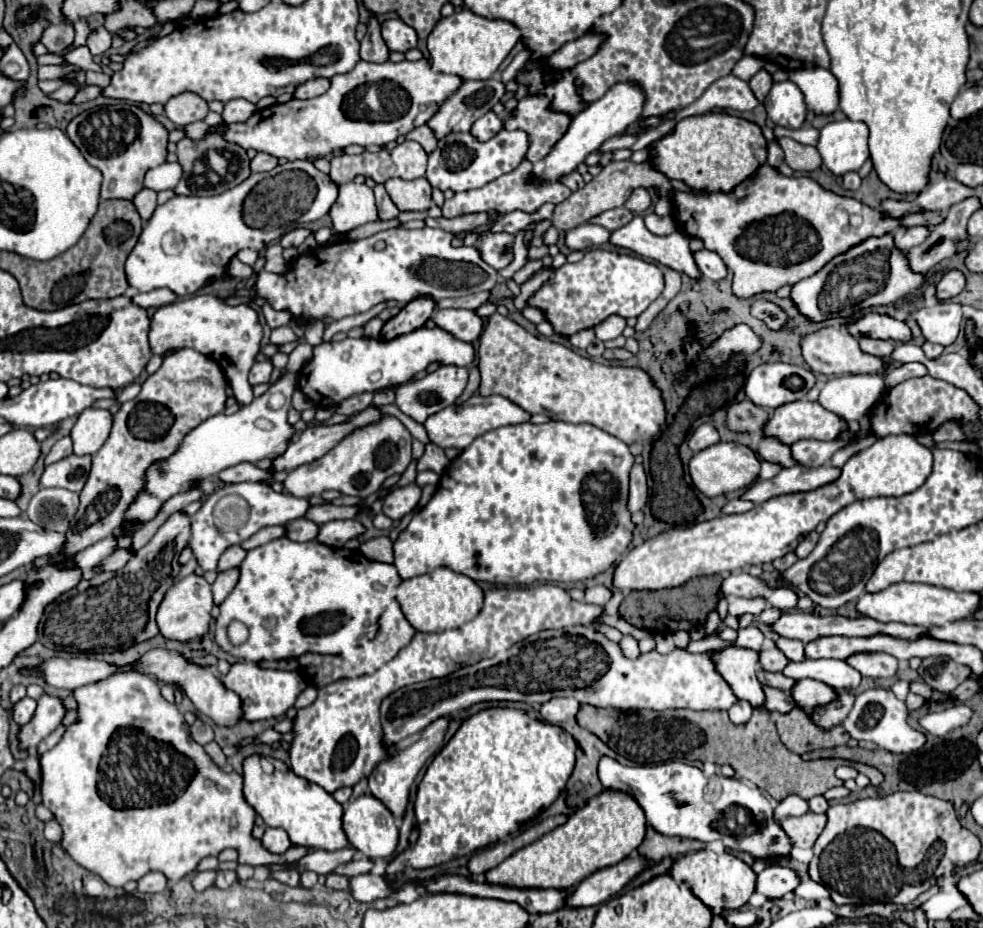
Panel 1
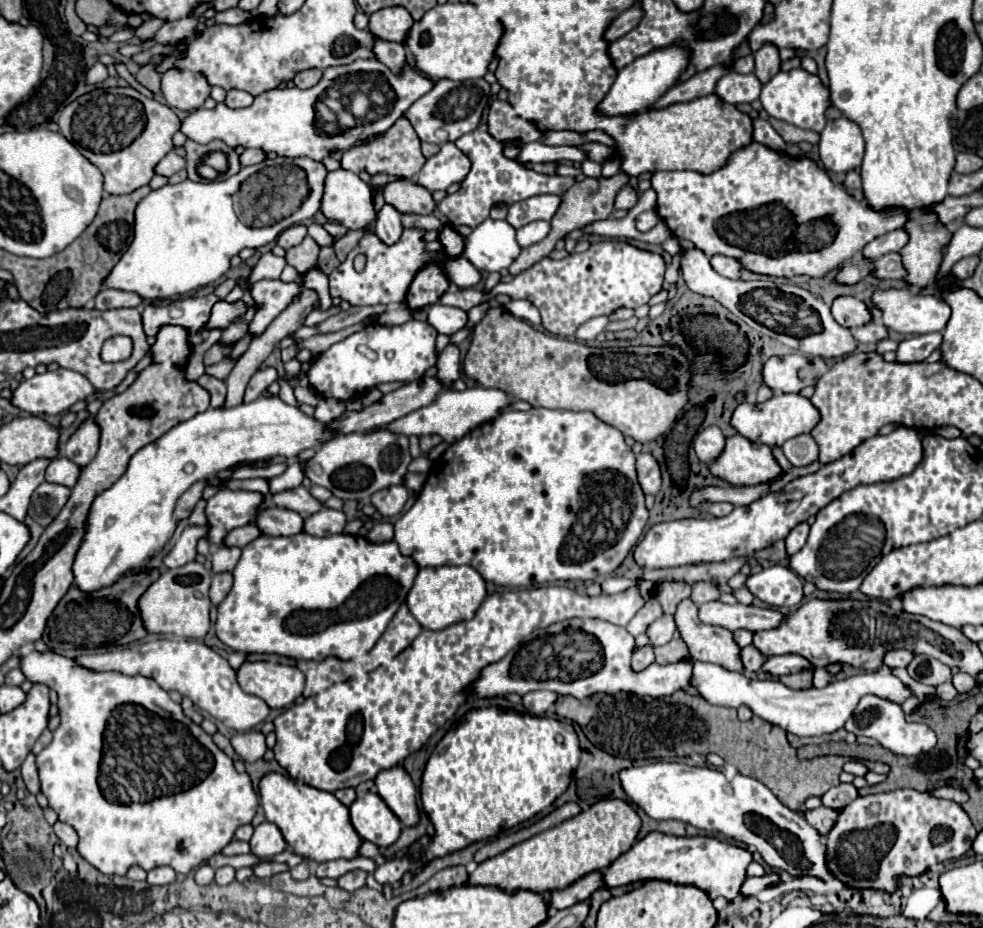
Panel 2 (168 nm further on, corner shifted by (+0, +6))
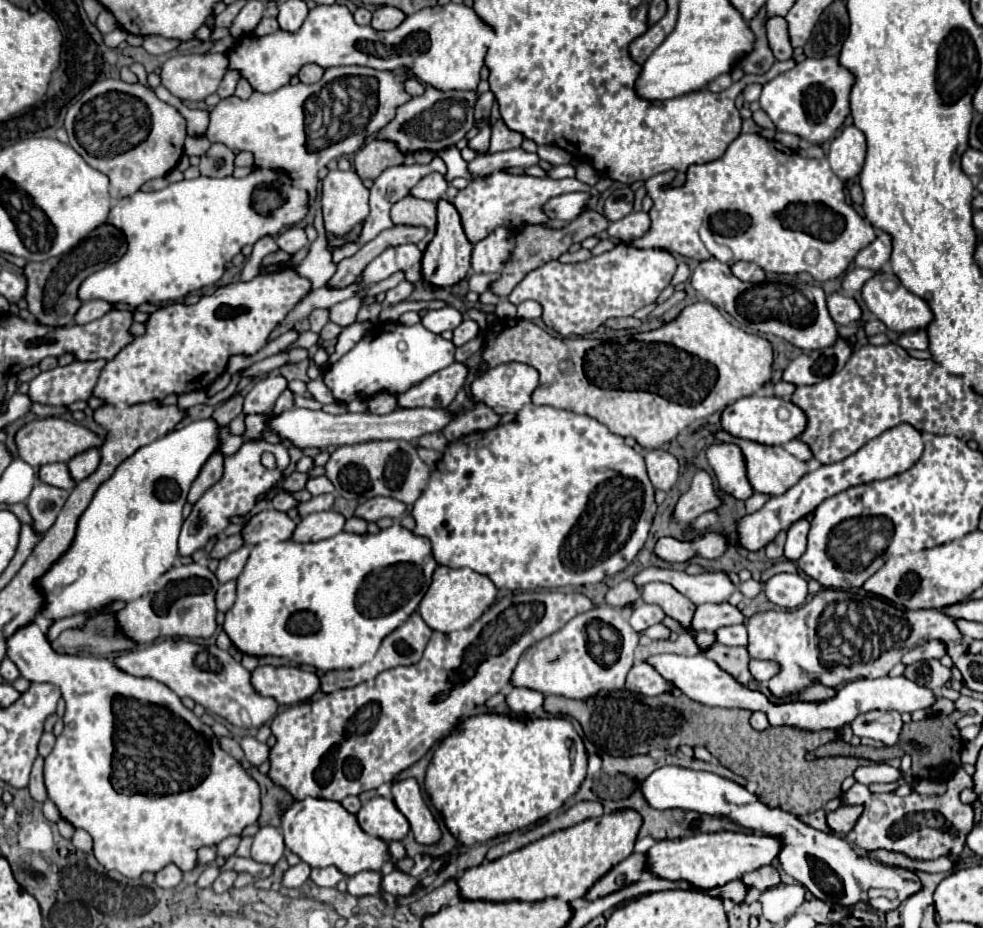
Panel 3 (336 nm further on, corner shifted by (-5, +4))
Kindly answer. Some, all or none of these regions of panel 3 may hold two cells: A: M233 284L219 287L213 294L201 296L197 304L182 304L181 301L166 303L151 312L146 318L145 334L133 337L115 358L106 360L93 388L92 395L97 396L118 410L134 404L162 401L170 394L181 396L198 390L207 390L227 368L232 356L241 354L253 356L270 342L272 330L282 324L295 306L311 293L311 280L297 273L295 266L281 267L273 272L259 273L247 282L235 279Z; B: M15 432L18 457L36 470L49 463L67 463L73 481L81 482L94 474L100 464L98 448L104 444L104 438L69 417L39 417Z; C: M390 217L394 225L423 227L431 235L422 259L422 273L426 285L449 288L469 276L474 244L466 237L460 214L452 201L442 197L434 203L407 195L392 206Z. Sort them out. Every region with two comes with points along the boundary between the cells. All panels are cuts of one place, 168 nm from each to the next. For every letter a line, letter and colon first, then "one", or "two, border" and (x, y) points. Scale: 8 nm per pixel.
A: one
B: two, border (97, 449), (91, 447), (81, 451), (66, 462)
C: two, border (436, 203), (436, 224), (433, 232), (430, 234)

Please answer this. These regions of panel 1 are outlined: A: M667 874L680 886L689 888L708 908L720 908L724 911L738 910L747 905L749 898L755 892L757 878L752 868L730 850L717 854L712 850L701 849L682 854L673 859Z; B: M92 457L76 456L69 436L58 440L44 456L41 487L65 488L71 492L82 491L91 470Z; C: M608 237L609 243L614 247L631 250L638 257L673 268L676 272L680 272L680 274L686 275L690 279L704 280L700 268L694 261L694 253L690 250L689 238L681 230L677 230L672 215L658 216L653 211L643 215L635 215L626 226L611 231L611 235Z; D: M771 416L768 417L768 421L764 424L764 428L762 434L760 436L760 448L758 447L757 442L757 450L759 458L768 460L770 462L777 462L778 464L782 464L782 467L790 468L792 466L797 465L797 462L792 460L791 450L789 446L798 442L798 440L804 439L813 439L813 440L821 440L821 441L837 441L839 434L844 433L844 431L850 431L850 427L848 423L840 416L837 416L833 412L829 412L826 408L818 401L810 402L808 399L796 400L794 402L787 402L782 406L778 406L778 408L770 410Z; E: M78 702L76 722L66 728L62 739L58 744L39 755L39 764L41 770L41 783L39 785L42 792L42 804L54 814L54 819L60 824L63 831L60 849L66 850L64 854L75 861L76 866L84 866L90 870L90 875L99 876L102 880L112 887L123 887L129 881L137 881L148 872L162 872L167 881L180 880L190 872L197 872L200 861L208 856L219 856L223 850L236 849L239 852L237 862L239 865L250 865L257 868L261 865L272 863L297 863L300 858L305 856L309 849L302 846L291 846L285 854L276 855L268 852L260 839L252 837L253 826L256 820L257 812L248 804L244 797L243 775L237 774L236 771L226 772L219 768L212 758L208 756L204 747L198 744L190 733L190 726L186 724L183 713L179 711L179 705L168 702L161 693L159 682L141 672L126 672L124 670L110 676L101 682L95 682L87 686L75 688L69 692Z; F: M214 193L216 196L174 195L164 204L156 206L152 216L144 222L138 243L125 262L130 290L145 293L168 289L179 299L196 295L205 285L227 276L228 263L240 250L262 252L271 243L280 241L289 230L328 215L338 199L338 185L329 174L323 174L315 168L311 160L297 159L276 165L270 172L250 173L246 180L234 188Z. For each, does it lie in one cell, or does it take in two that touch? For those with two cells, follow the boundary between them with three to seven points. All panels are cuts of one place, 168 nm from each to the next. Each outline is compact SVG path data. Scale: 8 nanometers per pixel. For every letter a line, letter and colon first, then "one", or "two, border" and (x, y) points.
A: one
B: two, border (72, 453), (58, 460), (45, 466)
C: two, border (643, 215), (643, 223), (653, 233), (665, 235), (676, 230)
D: two, border (761, 436), (776, 437), (788, 446)
E: one
F: one

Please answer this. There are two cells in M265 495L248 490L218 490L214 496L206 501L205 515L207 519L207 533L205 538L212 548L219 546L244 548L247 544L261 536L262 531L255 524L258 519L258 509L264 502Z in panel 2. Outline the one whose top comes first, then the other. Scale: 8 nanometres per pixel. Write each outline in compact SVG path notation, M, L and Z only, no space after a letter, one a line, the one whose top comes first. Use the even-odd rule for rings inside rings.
M218 490L206 501L205 515L207 533L205 538L217 548L224 545L224 540L235 528L255 523L258 509L264 502L265 495L248 490Z
M255 523L247 524L247 526L235 528L230 531L224 540L223 546L244 548L244 546L252 543L253 540L256 540L261 534L262 531L260 531L258 525Z

